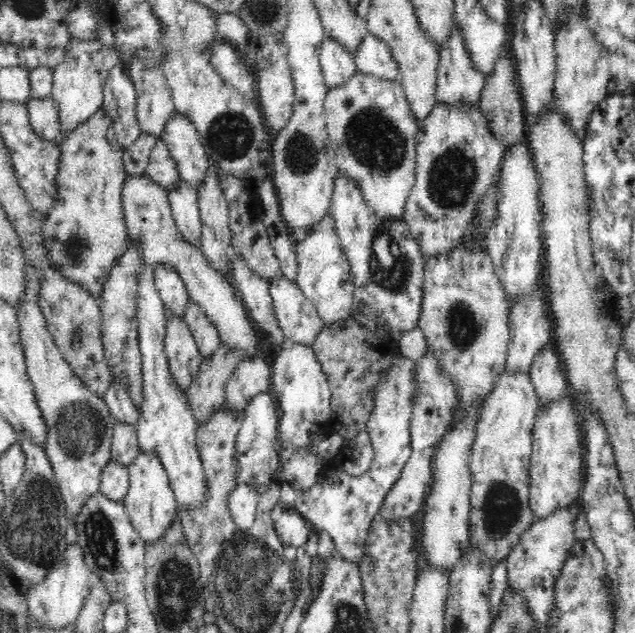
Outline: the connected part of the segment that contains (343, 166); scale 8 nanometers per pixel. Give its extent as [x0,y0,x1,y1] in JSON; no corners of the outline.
[324,72,420,220]

